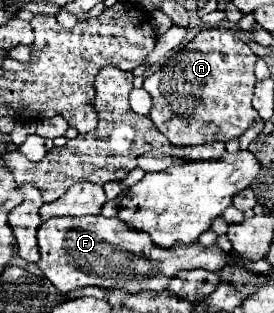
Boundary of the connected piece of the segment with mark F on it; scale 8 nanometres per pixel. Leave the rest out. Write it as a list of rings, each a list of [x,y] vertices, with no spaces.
[[[101,214],[81,216],[81,218],[51,218],[51,220],[47,220],[39,226],[37,240],[39,240],[39,254],[41,254],[39,268],[59,292],[71,292],[71,290],[77,290],[77,288],[83,288],[83,286],[125,288],[127,292],[141,292],[141,290],[161,292],[161,290],[167,288],[169,280],[179,270],[203,268],[203,270],[219,272],[229,262],[229,252],[223,252],[217,244],[214,244],[211,248],[205,247],[199,242],[189,244],[189,246],[177,244],[175,248],[165,250],[165,248],[155,246],[145,232],[131,230],[119,218],[105,218]]]

